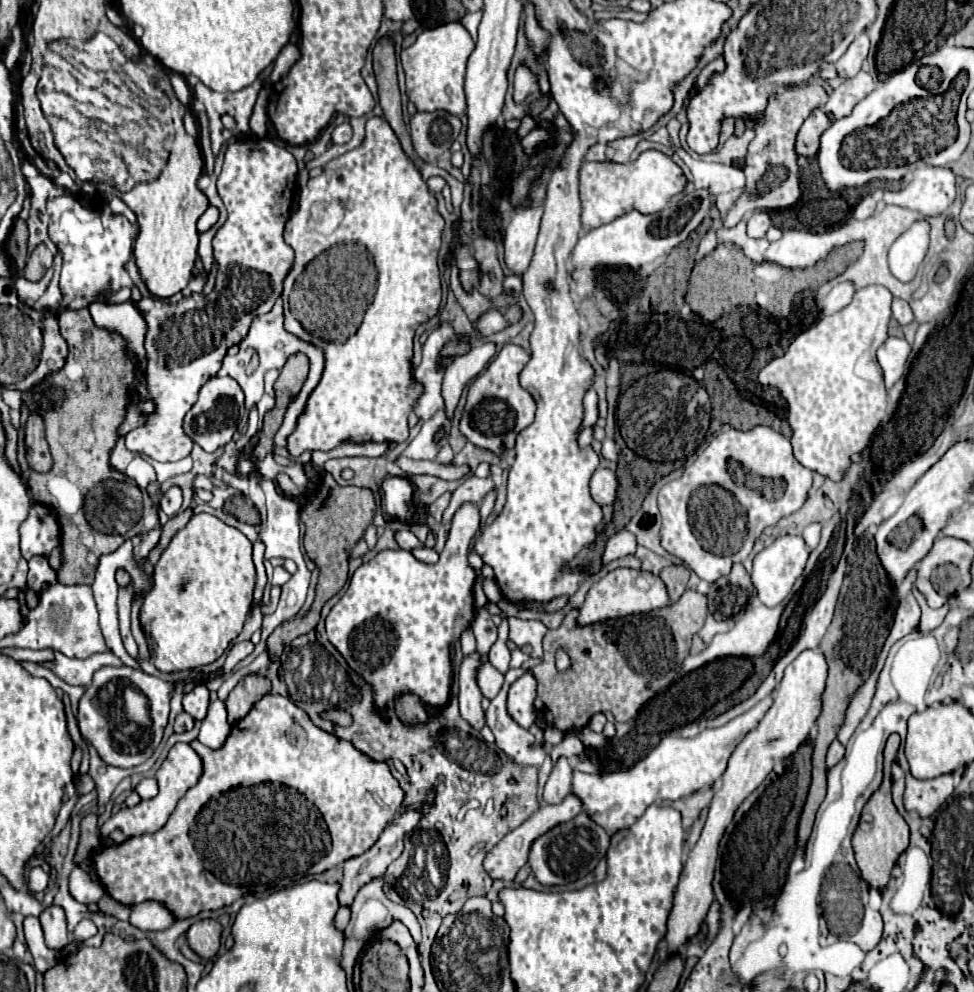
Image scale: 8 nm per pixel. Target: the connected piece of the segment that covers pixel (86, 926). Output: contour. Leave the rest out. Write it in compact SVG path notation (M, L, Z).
M81 922L81 924L75 928L73 938L75 938L77 942L83 942L85 938L91 938L93 934L97 934L97 926L95 926L93 922Z

